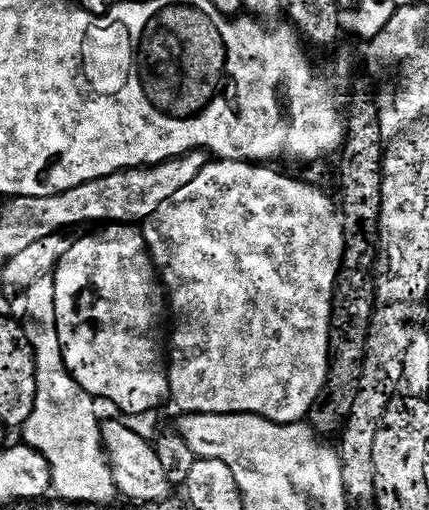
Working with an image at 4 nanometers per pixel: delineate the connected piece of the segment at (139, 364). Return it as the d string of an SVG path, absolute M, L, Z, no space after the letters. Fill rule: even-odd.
M107 224L96 230L99 230L96 234L84 233L79 237L77 244L73 244L73 248L69 248L69 253L61 259L53 275L57 288L57 300L55 301L57 336L61 336L61 352L65 356L65 368L71 373L73 380L77 380L77 384L81 384L81 388L85 388L85 392L92 398L96 400L104 398L105 401L112 402L117 409L123 410L124 415L158 411L159 406L168 405L171 385L167 375L169 358L165 353L165 343L169 338L169 302L161 293L161 279L156 271L155 261L151 258L147 241L138 225Z

